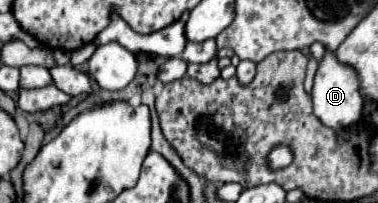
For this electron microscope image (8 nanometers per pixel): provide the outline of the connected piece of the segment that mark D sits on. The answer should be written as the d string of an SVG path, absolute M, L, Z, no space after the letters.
M334 51L324 53L324 57L318 63L318 71L314 77L314 87L312 87L312 105L314 105L314 115L330 129L342 129L352 123L360 121L362 115L362 95L360 95L360 79L354 67L342 63L336 59Z

